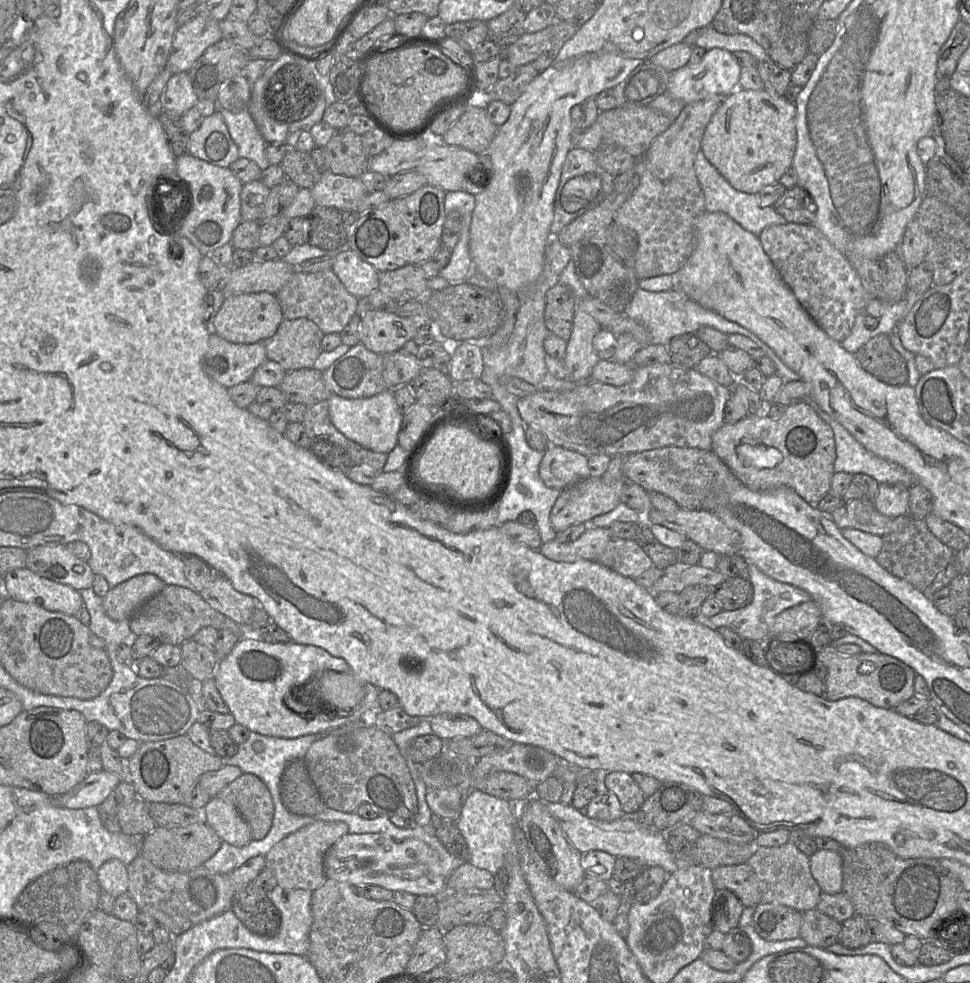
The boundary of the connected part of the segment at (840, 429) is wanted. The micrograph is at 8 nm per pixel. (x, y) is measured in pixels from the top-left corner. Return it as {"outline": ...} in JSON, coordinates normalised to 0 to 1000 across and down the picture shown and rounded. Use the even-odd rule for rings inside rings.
{"outline":[[[837,406],[835,409],[843,422],[859,437],[862,456],[860,480],[872,480],[877,483],[894,482],[907,492],[929,492],[938,495],[946,491],[944,485],[931,475],[895,459],[873,436],[849,419]]]}

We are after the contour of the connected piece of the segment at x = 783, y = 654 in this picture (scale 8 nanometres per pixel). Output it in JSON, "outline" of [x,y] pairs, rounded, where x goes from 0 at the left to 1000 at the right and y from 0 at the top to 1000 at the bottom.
{"outline":[[[805,653],[799,655],[790,667],[793,679],[803,686],[835,683],[842,673],[840,660],[831,654]]]}

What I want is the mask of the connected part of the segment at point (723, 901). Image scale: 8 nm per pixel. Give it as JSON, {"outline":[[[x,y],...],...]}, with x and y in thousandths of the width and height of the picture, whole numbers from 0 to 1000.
{"outline":[[[739,905],[736,916],[736,946],[752,949],[761,944],[767,922],[762,914],[751,905]]]}

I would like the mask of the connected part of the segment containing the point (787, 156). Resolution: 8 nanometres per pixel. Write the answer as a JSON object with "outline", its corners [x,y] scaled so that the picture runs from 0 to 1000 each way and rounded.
{"outline":[[[759,91],[748,98],[730,126],[724,143],[723,155],[731,166],[759,193],[770,197],[781,197],[789,190],[801,187],[809,175],[816,170],[821,153],[821,108],[808,98],[795,96],[790,91]]]}

